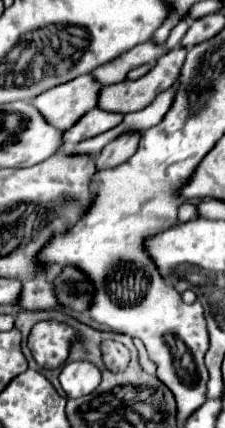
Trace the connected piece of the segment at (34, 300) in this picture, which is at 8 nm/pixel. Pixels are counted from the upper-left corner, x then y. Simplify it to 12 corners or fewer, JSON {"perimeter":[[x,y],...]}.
{"perimeter":[[44,276],[24,282],[18,306],[48,310],[60,304]]}

